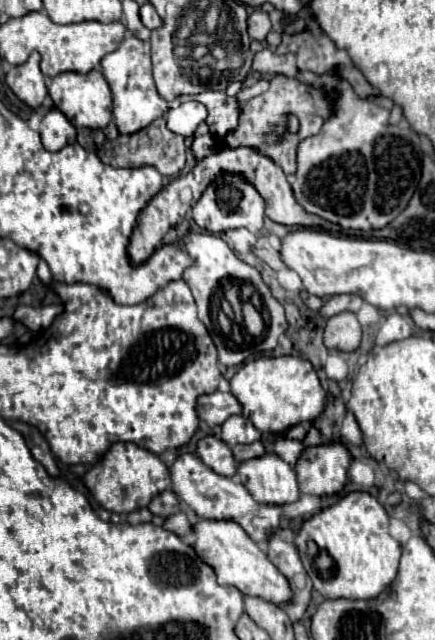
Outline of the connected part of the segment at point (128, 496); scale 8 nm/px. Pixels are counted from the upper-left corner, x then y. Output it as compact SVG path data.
M114 443L110 451L84 475L84 485L104 509L124 515L148 507L156 495L166 491L170 487L170 469L158 455L138 447L136 443Z

